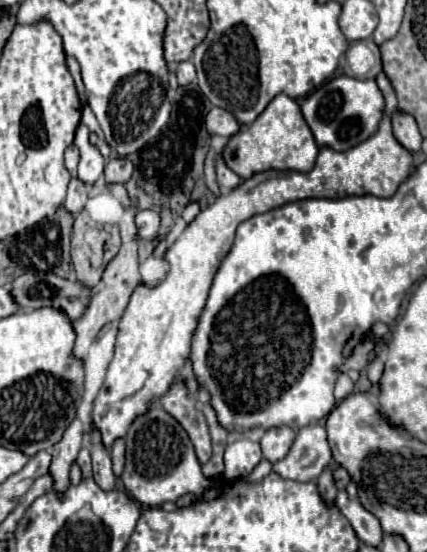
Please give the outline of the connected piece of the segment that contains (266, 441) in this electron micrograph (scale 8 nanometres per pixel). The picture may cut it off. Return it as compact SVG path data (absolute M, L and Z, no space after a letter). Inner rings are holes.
M272 427L272 429L268 429L264 433L264 437L260 439L262 455L270 463L280 461L290 451L290 445L294 443L294 437L296 437L296 433L290 427Z

